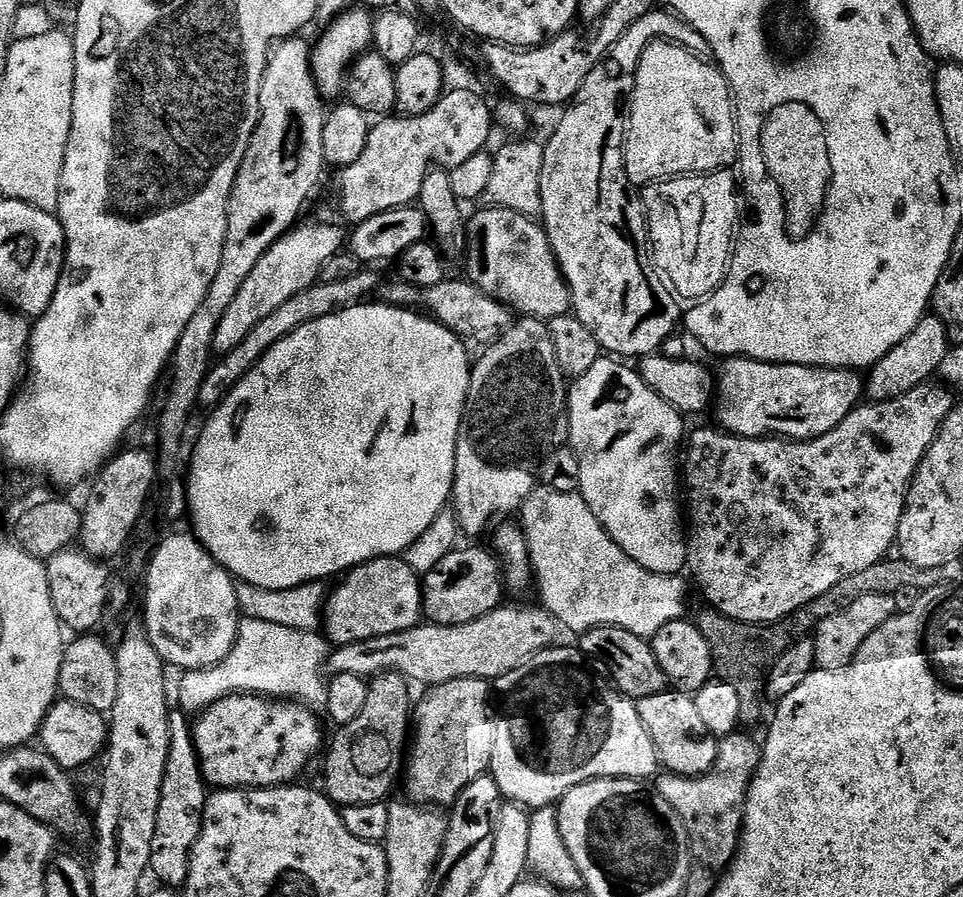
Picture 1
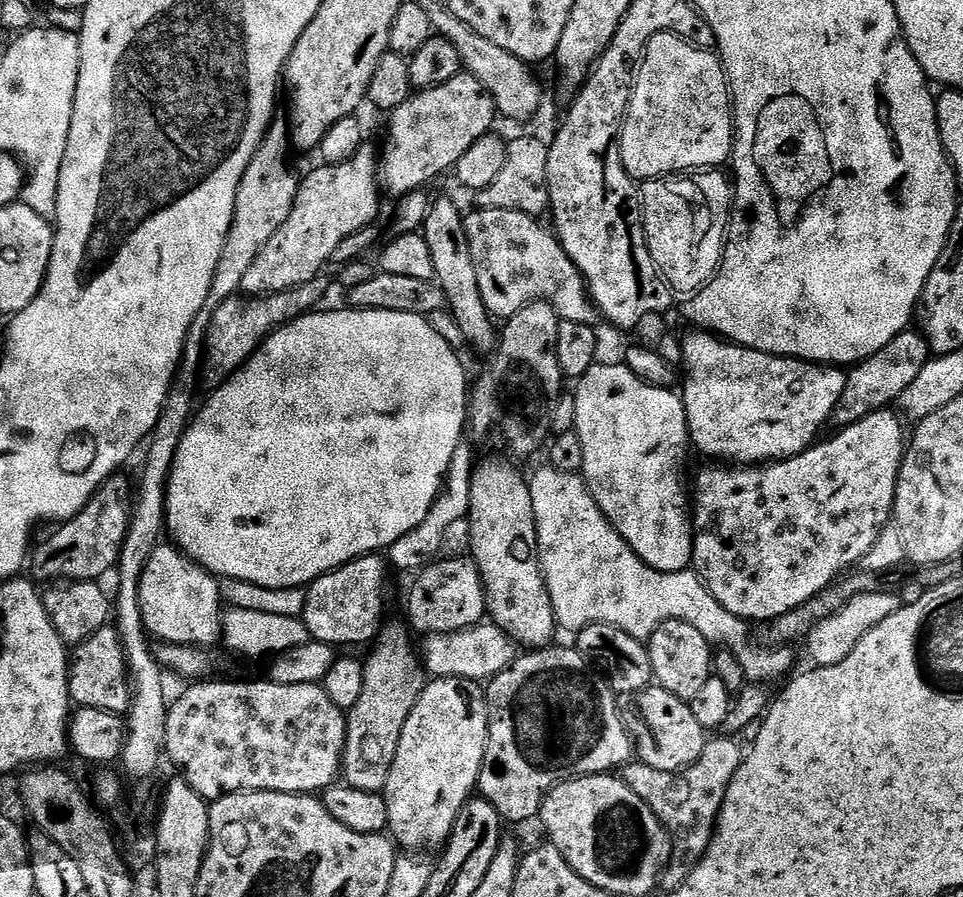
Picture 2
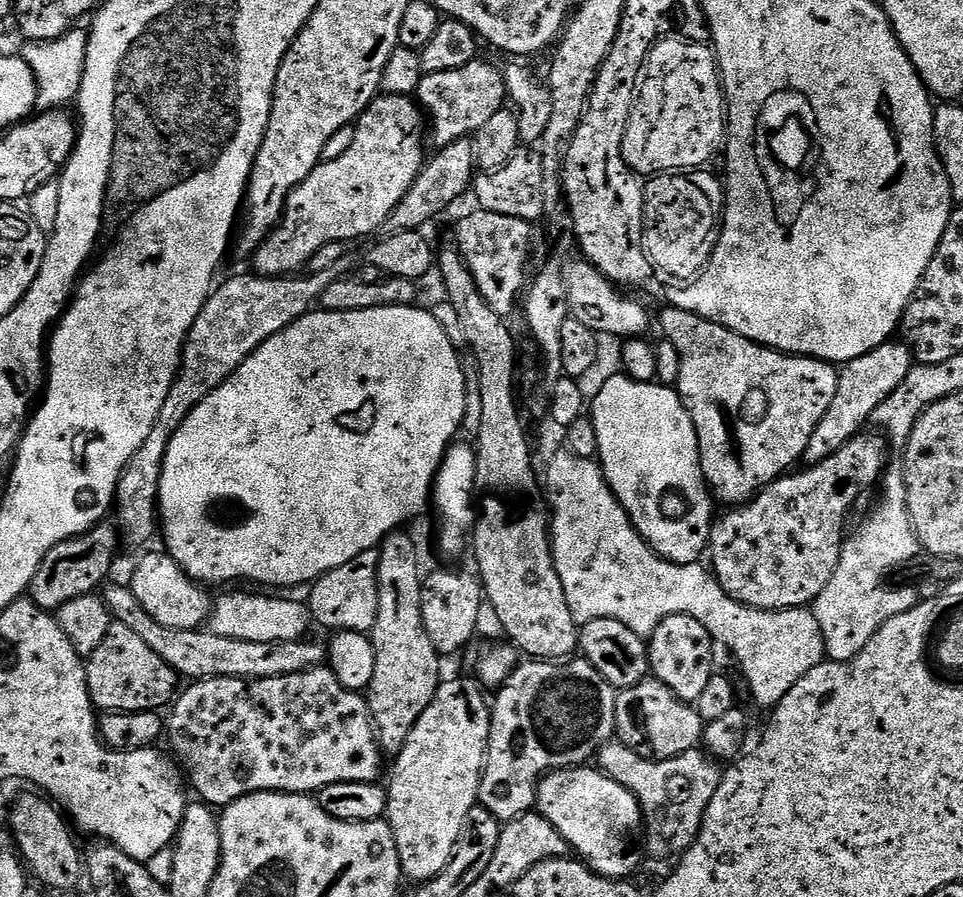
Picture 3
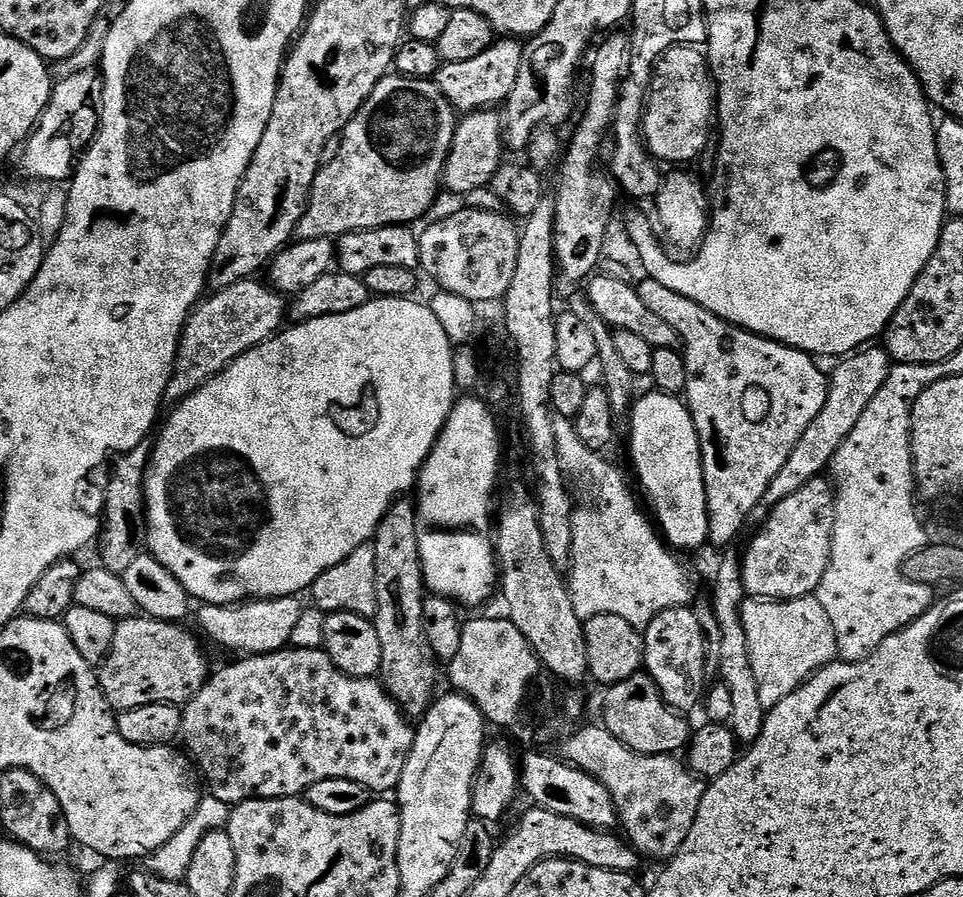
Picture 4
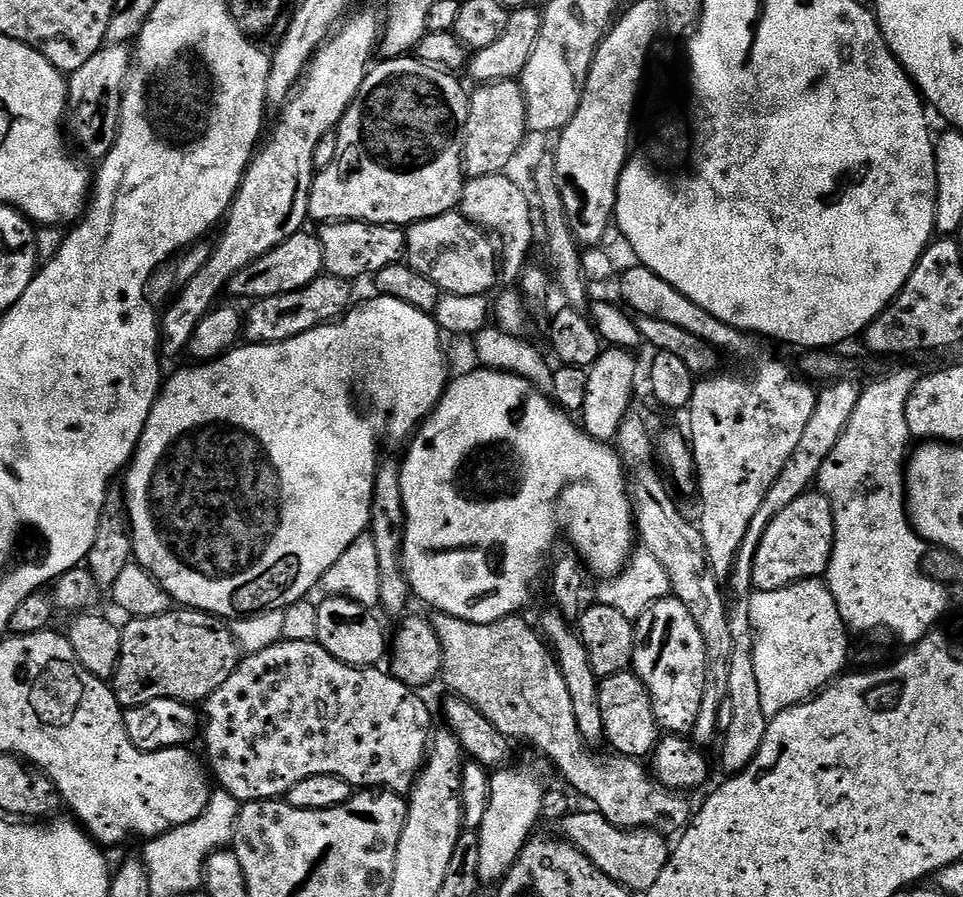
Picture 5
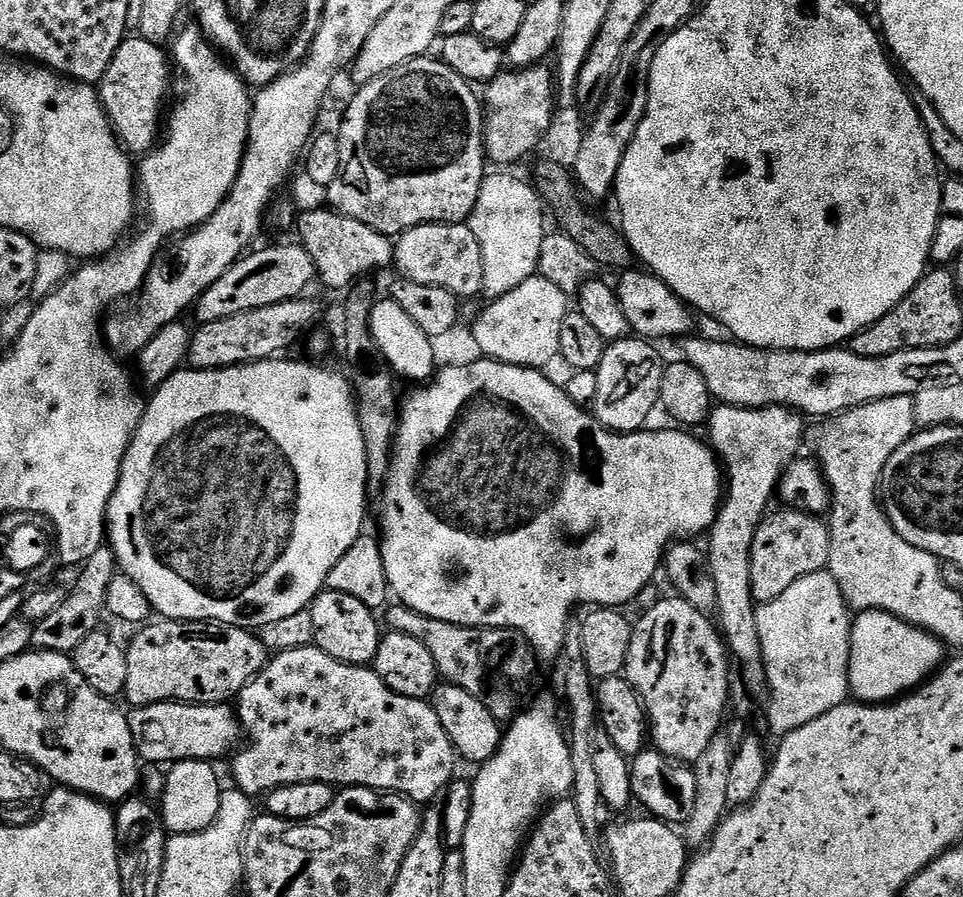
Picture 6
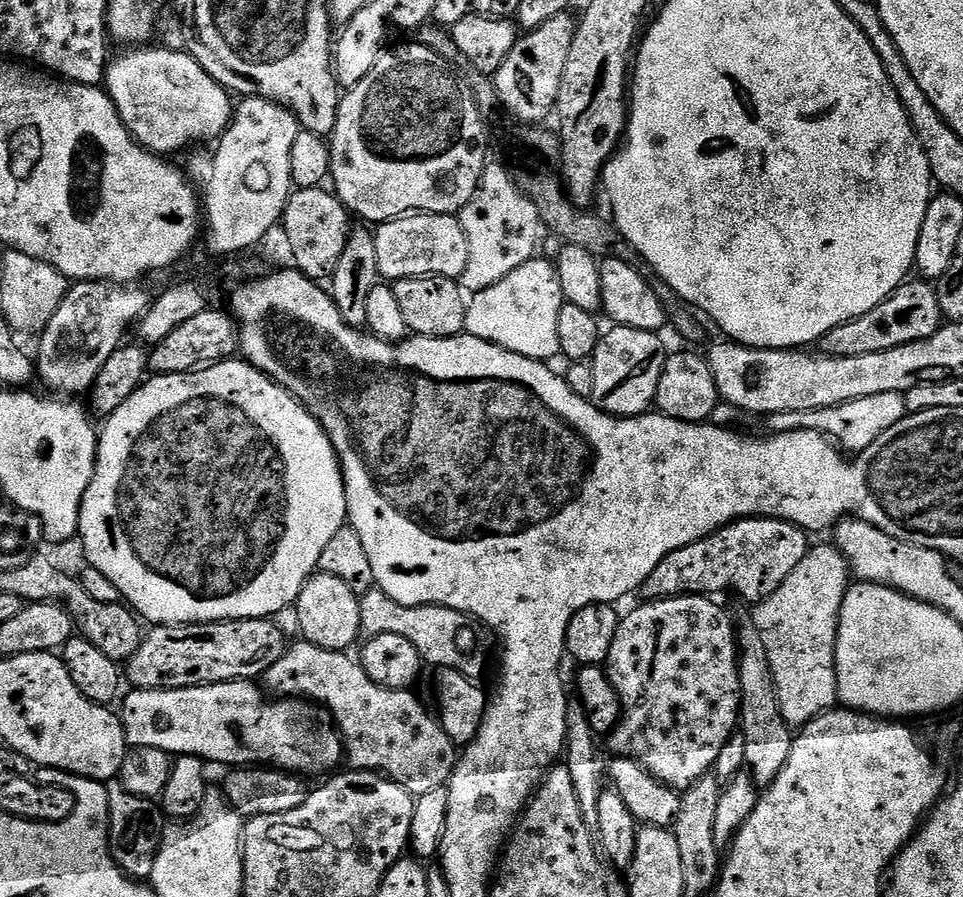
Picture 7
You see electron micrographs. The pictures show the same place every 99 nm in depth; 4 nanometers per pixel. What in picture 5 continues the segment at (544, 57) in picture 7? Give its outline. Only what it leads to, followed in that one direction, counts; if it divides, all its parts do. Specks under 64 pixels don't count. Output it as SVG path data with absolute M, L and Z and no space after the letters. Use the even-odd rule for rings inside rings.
M516 80L480 84L468 101L468 121L464 127L464 171L469 177L503 173L504 167L528 132L524 90Z

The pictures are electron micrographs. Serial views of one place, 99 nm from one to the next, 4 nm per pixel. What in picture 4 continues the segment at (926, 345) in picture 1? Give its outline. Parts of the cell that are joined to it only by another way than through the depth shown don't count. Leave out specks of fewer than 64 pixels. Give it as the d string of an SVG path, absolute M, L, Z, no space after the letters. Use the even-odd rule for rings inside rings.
M870 346L841 359L837 364L840 365L830 372L828 397L822 410L818 410L818 418L814 418L814 422L810 422L810 426L806 426L806 434L802 434L802 438L798 438L794 450L790 450L790 458L786 458L782 470L778 470L778 474L774 474L770 486L766 486L766 494L762 494L762 502L758 506L754 506L751 514L750 520L753 525L763 524L771 514L772 508L778 506L778 502L790 498L790 494L798 494L798 490L802 490L802 486L817 479L823 473L820 471L823 468L825 471L831 465L838 446L842 446L842 442L846 442L850 430L854 430L854 426L858 424L866 406L885 384L886 378L889 377L892 359L887 349Z

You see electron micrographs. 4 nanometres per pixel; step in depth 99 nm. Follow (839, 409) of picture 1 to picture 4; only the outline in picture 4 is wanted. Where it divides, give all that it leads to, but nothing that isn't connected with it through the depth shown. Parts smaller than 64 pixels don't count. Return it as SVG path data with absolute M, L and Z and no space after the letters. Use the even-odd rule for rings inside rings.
M649 278L635 285L638 298L662 322L674 326L680 335L682 355L686 362L686 403L700 439L700 461L704 467L706 502L708 503L708 538L720 550L727 549L740 536L744 523L749 523L754 506L762 502L766 486L782 470L790 450L806 434L806 426L818 418L818 410L828 397L829 377L819 368L811 355L797 348L779 344L769 336L748 332L721 316L706 310L698 302L686 298L683 291L675 290L660 280Z

